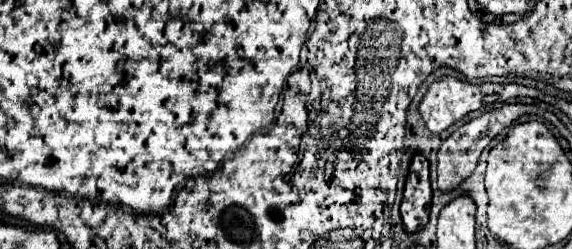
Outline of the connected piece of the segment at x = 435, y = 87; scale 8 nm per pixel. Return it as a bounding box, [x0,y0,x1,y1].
[419,77,517,133]

